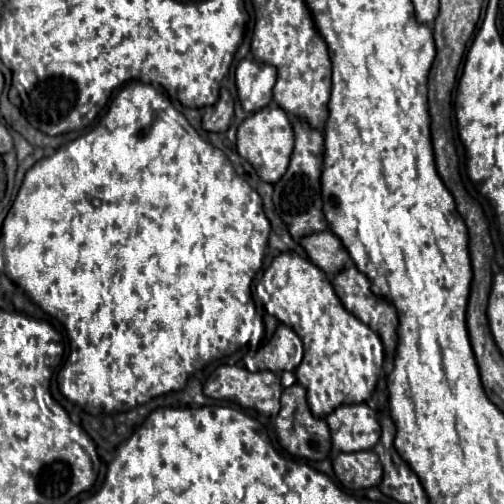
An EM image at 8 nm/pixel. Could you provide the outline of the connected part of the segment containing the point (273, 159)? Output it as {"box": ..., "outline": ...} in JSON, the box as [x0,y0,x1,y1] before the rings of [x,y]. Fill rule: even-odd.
{"box":[238,103,294,183],"outline":[[[270,103],[268,107],[252,113],[238,127],[238,153],[256,169],[258,177],[266,183],[276,183],[284,175],[290,163],[292,149],[294,149],[294,131],[290,125],[290,117],[276,103]]]}

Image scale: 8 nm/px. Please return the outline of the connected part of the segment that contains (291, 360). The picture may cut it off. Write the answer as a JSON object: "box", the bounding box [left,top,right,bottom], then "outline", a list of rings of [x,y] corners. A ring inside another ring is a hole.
{"box":[243,325,302,375],"outline":[[[278,325],[274,337],[253,355],[246,355],[243,362],[250,372],[268,370],[280,375],[284,371],[294,371],[302,361],[302,353],[300,337],[288,325]]]}

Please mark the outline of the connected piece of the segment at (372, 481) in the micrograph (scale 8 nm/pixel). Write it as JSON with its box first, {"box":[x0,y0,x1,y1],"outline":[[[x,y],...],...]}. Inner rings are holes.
{"box":[332,451,382,491],"outline":[[[374,451],[338,453],[332,465],[338,481],[350,491],[376,487],[382,479],[382,463]]]}

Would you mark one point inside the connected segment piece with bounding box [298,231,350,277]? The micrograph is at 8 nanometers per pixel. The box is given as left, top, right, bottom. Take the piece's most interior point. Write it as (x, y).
(324, 249)

